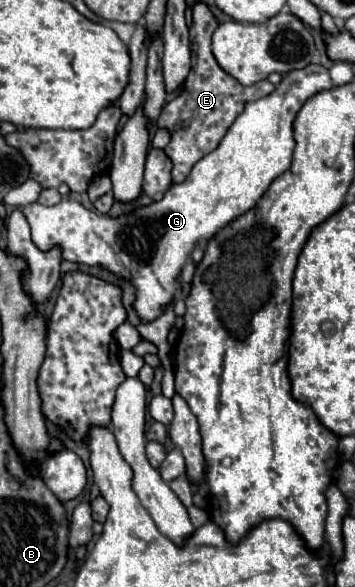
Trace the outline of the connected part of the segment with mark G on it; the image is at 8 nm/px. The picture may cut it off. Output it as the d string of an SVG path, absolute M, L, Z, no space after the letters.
M308 65L306 69L290 71L274 93L246 103L220 145L192 167L184 183L174 183L162 201L138 207L130 215L112 219L88 211L78 201L70 199L62 199L52 207L40 203L22 207L22 213L32 227L32 241L42 251L60 245L64 259L102 265L132 281L138 291L134 307L140 319L144 323L156 319L174 299L180 271L200 237L210 239L222 225L252 209L272 179L290 167L296 145L292 125L298 111L312 95L332 87L332 79L322 65Z

